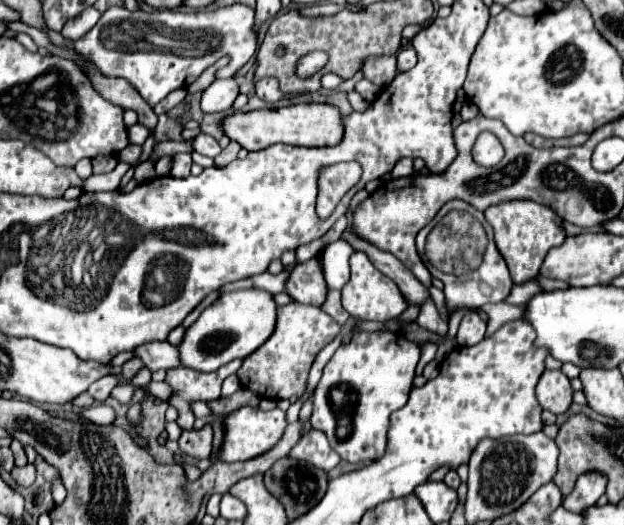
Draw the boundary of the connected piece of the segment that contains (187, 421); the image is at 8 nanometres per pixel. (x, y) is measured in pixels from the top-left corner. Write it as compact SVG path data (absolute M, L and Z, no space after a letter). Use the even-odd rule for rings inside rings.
M234 359L228 365L224 365L222 369L212 371L212 373L198 373L196 369L186 369L186 367L168 371L166 383L170 383L172 389L174 389L174 397L172 397L170 405L174 405L178 409L178 413L180 413L178 425L182 429L192 429L192 425L194 425L194 413L190 411L190 403L192 401L218 399L222 381L228 375L236 373L240 365L242 365L242 361ZM174 379L186 379L186 383L178 383L176 385Z

